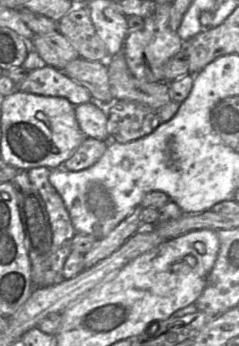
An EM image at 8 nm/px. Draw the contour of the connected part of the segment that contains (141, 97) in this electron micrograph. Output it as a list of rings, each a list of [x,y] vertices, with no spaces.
[[[123,49],[107,60],[107,70],[111,94],[115,99],[143,103],[158,110],[168,103],[169,82],[149,82],[133,76],[129,70]]]

